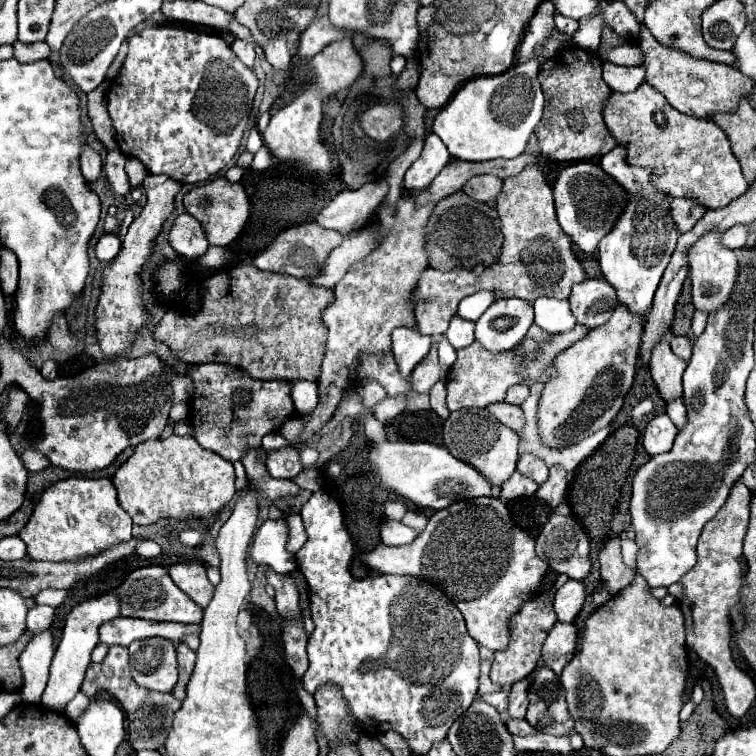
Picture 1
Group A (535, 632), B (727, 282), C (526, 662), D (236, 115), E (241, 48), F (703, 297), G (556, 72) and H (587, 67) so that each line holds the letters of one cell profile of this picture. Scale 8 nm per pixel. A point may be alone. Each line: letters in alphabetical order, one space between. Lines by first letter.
A C
B F
D
E
G H

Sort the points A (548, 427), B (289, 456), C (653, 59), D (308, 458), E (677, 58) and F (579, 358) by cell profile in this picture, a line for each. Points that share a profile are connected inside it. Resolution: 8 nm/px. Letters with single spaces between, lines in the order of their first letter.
A F
B
C E
D

